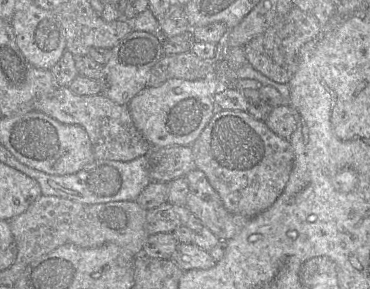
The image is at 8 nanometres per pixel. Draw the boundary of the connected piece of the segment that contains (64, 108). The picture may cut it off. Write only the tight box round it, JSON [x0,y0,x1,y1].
[35,86,153,162]

